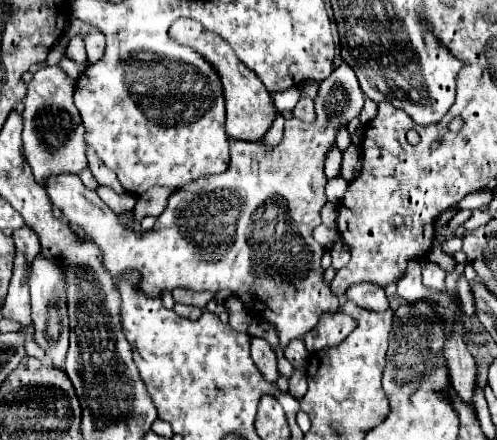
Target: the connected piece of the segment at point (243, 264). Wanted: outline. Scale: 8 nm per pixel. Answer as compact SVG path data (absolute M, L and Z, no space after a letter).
M341 64L325 78L319 86L319 96L315 98L317 120L307 124L303 120L291 118L285 122L283 140L277 146L267 146L263 140L245 142L231 138L231 162L223 174L199 178L187 188L179 188L171 194L169 206L149 232L131 232L123 228L117 214L97 196L95 190L83 186L77 174L53 174L45 180L45 190L63 216L83 228L91 240L103 252L103 264L111 274L121 274L125 270L137 270L143 276L143 290L151 296L161 296L163 290L189 288L189 290L233 290L247 304L247 292L255 294L255 308L249 312L277 328L281 348L293 338L303 338L309 328L313 328L323 312L337 312L337 296L333 296L329 284L323 280L321 256L323 246L311 236L313 228L321 224L319 210L327 202L325 196L325 156L329 146L335 142L335 130L341 122L359 116L363 108L363 92L359 88L357 76L349 64Z

